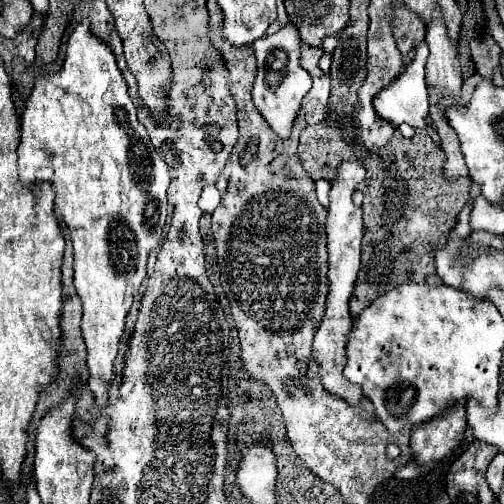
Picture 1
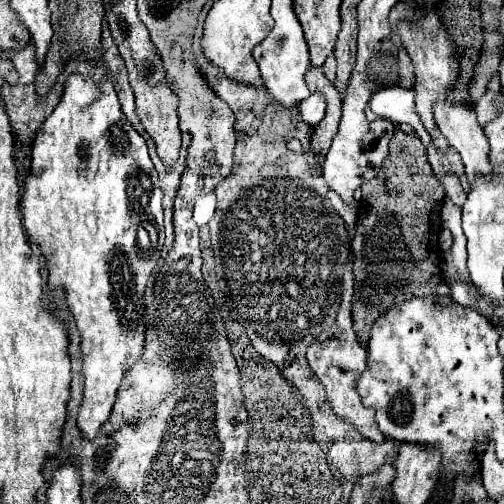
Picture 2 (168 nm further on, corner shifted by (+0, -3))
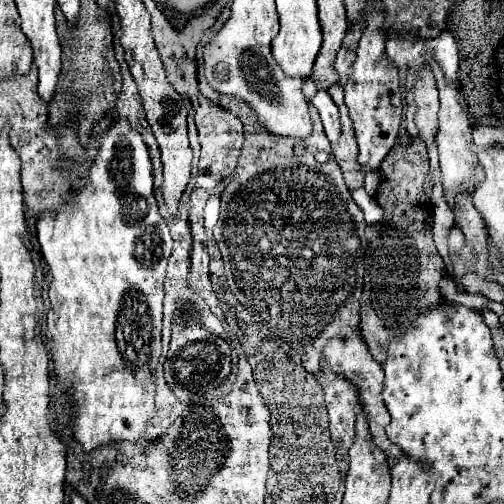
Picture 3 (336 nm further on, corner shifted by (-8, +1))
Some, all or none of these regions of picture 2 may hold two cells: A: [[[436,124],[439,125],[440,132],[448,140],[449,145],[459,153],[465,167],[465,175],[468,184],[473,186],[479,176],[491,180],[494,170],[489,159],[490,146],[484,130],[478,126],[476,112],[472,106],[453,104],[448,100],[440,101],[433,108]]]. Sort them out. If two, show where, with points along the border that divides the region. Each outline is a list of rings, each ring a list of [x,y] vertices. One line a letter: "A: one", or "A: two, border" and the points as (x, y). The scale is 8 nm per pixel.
A: one

